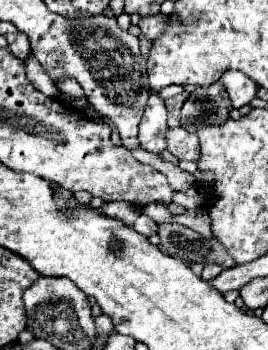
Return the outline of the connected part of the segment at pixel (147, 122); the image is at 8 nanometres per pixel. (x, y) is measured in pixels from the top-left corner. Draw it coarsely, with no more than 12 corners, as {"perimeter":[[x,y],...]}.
{"perimeter":[[150,91],[140,121],[140,145],[146,151],[166,149],[166,105]]}

